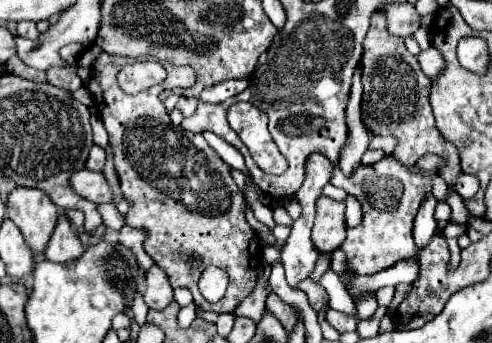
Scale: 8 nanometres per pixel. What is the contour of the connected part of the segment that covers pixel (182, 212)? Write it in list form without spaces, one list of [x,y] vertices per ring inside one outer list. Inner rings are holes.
[[[97,45],[87,49],[83,55],[93,55],[93,63],[89,67],[89,59],[81,57],[77,61],[79,77],[85,81],[87,89],[91,91],[101,121],[109,133],[111,149],[115,155],[115,169],[119,173],[121,189],[125,199],[133,201],[131,211],[127,213],[127,225],[131,227],[145,227],[149,231],[149,237],[145,241],[147,255],[167,271],[169,281],[173,287],[187,287],[193,293],[193,301],[203,311],[215,311],[215,313],[231,313],[255,287],[255,269],[261,263],[261,245],[255,235],[255,231],[245,221],[245,195],[239,191],[231,177],[231,167],[221,161],[221,157],[207,145],[203,135],[189,133],[181,127],[173,127],[169,121],[169,113],[165,111],[165,105],[157,99],[161,93],[159,89],[141,91],[137,95],[125,93],[117,83],[117,73],[123,69],[123,59],[119,55],[109,55]],[[199,259],[201,265],[193,267],[193,261]],[[215,265],[229,273],[229,287],[223,299],[215,305],[207,303],[199,289],[197,281],[201,275],[201,269]]]

